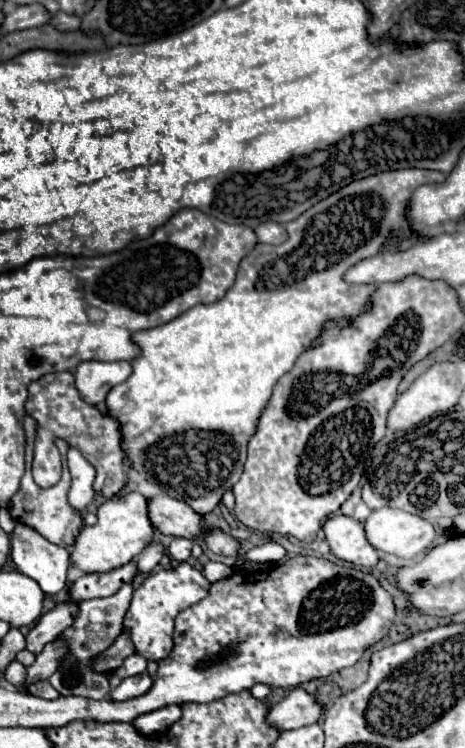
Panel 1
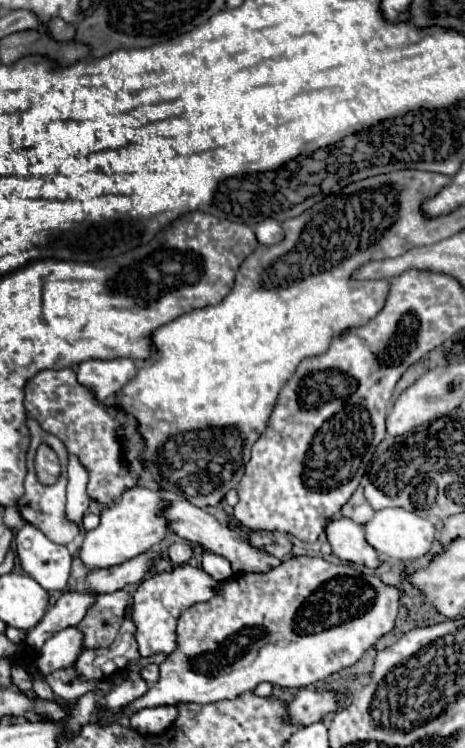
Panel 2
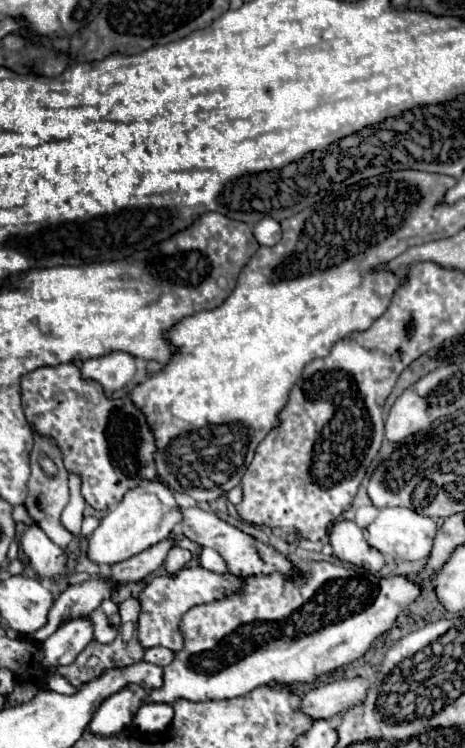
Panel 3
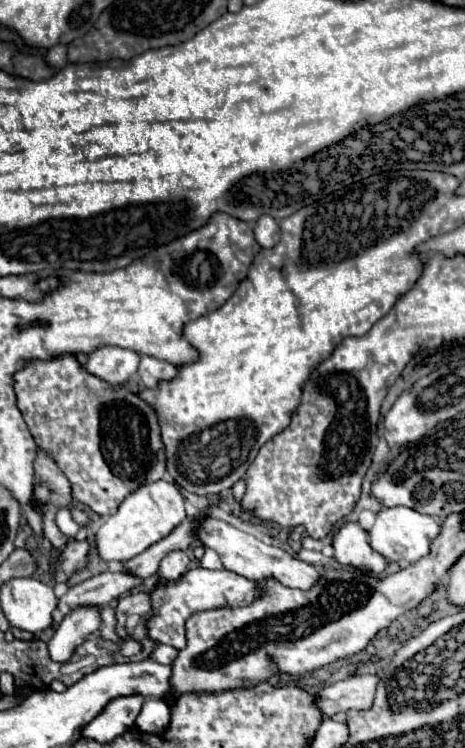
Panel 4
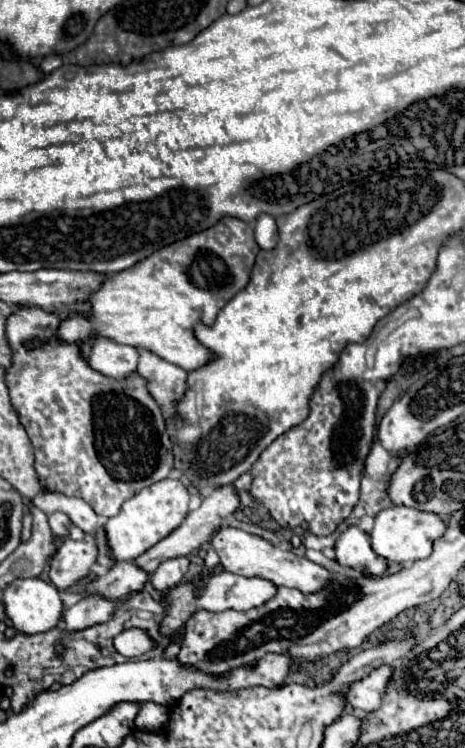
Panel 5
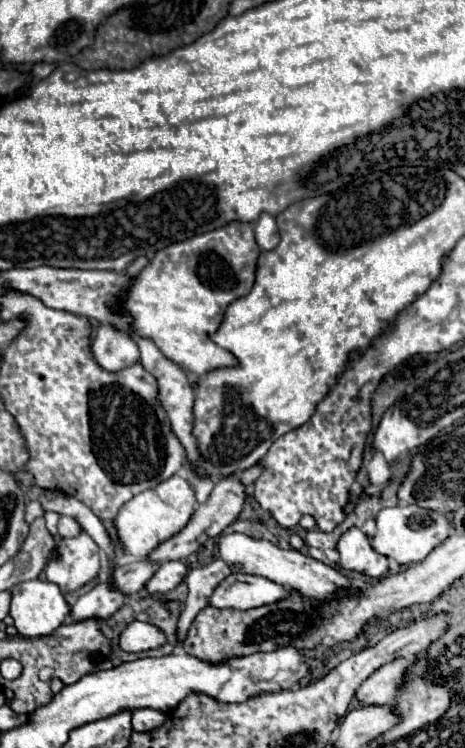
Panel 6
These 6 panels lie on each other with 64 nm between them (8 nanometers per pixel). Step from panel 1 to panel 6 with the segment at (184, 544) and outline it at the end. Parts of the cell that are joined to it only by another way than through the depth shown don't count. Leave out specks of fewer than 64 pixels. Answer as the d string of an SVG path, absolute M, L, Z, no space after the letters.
M180 560L174 562L164 562L160 564L160 568L156 570L156 574L148 580L146 588L150 594L164 594L174 590L188 574L188 566Z

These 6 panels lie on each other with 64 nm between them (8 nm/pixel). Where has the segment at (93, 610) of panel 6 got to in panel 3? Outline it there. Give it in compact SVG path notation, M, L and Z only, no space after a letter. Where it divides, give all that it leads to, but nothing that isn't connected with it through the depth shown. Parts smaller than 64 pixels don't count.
M78 618L78 620L68 620L56 634L52 634L44 644L44 658L42 666L44 668L54 668L54 666L68 666L76 660L76 656L88 646L92 640L92 622L88 618Z

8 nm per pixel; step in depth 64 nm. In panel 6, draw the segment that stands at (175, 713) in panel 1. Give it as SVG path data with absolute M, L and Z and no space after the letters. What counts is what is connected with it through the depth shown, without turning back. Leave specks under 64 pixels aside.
M134 710L132 714L132 728L136 732L148 732L156 726L164 724L166 714L162 710Z

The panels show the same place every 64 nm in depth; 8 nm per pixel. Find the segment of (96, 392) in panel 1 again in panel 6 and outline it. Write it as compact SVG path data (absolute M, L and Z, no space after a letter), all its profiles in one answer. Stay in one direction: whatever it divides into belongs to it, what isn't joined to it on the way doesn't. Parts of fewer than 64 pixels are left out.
M108 324L100 326L98 336L92 342L92 356L96 358L100 368L108 372L120 372L136 364L140 350L126 332L118 332Z

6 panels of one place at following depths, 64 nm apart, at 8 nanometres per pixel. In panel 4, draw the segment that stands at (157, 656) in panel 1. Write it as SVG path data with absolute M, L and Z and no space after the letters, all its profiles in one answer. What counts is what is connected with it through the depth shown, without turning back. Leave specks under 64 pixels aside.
M194 568L182 574L176 582L158 582L148 596L154 610L144 624L148 630L148 638L156 644L168 644L168 646L174 646L176 650L182 650L186 646L184 622L188 616L200 610L210 610L220 606L246 606L258 598L258 590L256 590L256 582L244 576L232 574L228 570Z

